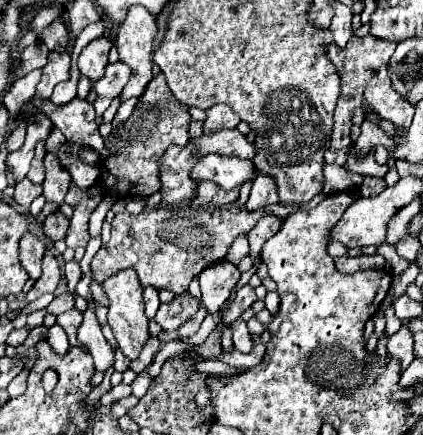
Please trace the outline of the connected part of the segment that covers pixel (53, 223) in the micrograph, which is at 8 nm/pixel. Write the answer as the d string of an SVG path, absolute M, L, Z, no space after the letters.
M55 211L55 215L49 215L49 217L43 221L43 231L45 231L45 235L47 235L51 241L65 239L67 229L69 229L69 219L67 219L61 211Z

